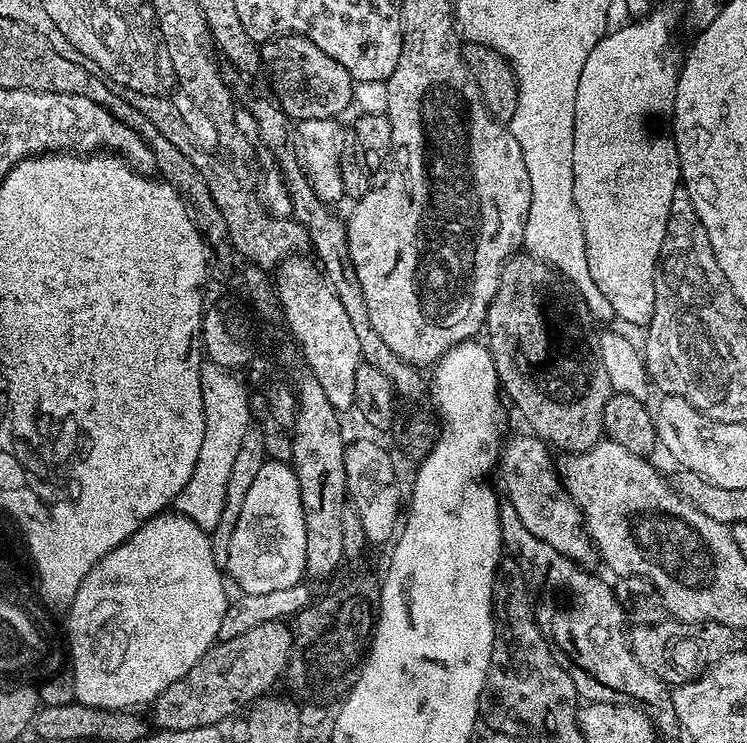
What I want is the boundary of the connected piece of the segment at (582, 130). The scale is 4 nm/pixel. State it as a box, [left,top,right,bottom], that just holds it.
[574,10,680,326]

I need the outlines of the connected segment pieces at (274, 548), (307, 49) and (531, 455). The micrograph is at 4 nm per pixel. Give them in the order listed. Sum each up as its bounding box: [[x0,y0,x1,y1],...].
[[226,459,306,596],[260,36,354,122],[498,434,594,566]]

